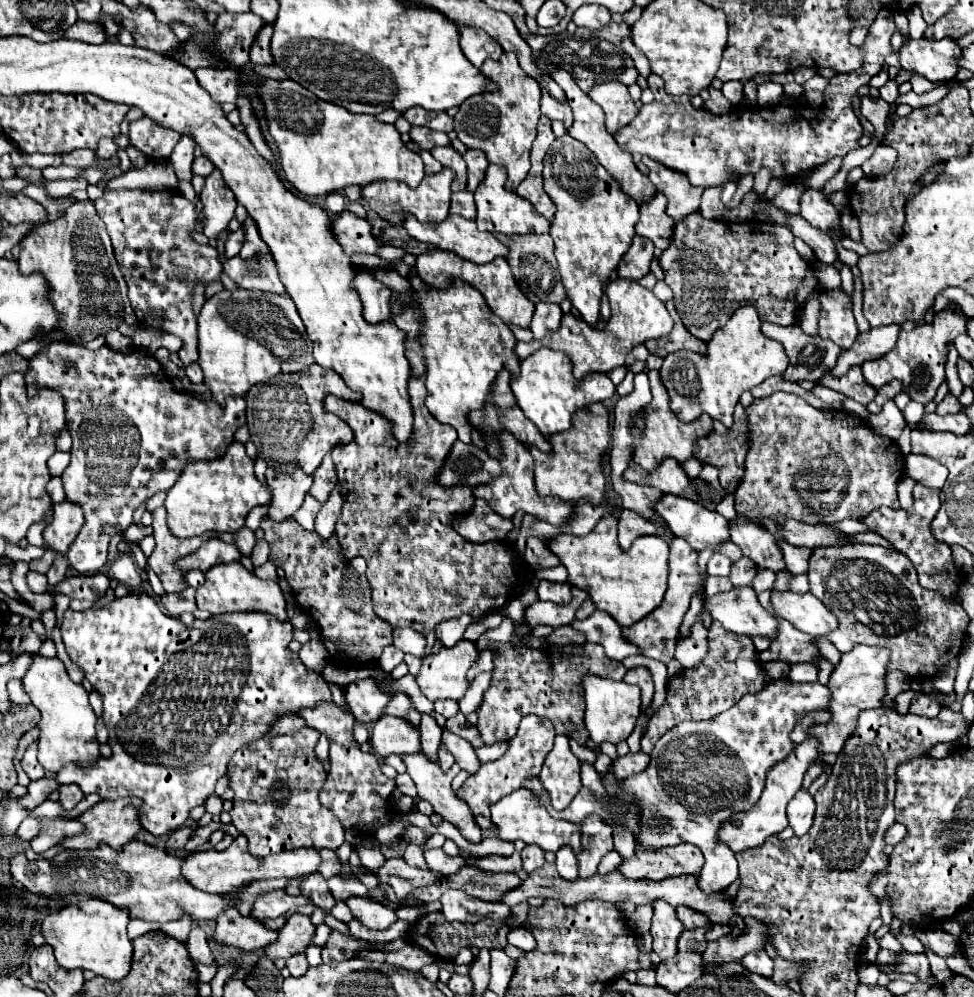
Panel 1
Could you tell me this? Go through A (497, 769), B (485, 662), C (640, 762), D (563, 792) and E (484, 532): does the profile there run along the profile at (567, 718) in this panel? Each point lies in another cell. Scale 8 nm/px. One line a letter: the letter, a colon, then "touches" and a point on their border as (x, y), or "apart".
A: touches (536, 716)
B: touches (493, 658)
C: apart
D: touches (564, 734)
E: apart

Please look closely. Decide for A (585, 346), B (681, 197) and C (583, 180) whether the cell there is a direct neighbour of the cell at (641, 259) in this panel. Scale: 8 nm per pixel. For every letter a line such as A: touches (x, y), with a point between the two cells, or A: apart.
A: touches (625, 278)
B: apart
C: touches (624, 254)

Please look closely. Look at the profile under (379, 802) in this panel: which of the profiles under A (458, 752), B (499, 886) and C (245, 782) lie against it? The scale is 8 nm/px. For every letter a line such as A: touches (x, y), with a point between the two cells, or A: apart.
A: apart
B: apart
C: touches (328, 808)

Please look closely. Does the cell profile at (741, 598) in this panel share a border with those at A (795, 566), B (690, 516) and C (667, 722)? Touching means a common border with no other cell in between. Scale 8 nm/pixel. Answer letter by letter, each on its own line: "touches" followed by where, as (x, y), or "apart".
A: apart
B: apart
C: touches (730, 630)

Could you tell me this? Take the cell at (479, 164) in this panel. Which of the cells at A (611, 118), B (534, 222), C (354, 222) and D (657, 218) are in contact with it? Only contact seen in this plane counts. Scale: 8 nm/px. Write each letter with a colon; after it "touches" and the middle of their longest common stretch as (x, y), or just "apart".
A: apart
B: touches (482, 179)
C: apart
D: apart

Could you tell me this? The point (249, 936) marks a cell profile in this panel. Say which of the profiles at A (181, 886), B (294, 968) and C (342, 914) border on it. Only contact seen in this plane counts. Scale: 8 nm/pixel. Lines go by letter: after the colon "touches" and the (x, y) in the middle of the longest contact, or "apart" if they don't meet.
A: touches (224, 911)
B: apart
C: apart

